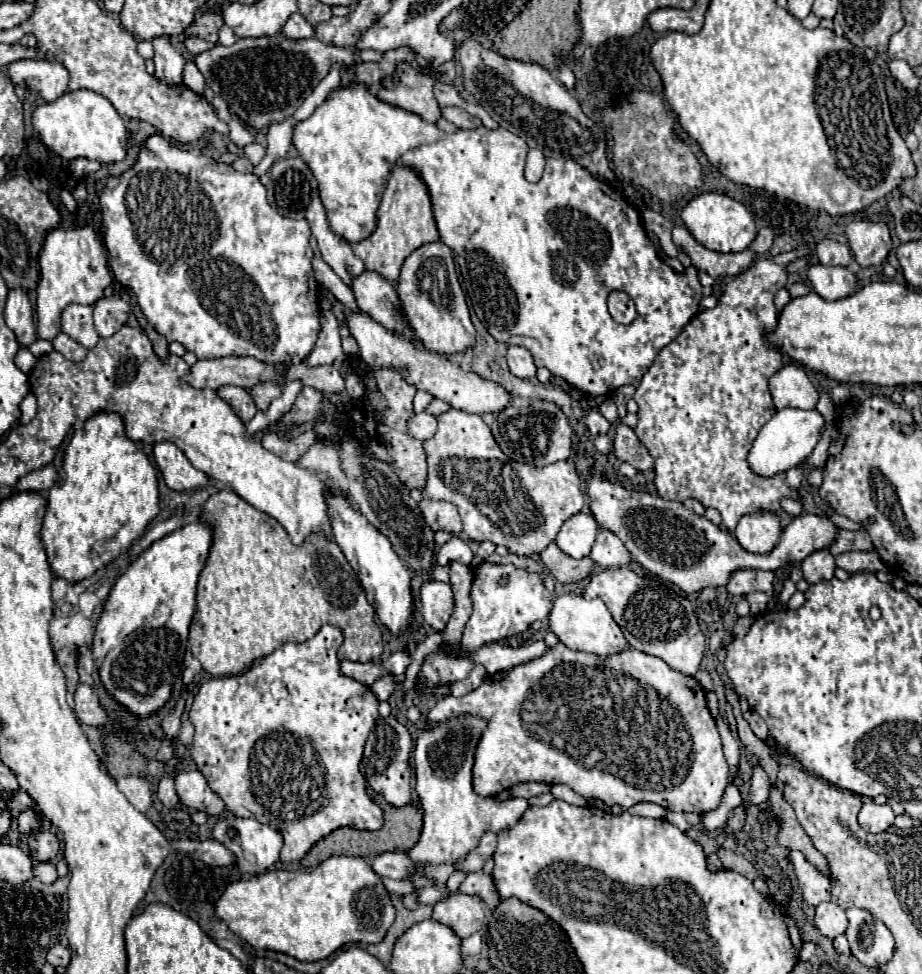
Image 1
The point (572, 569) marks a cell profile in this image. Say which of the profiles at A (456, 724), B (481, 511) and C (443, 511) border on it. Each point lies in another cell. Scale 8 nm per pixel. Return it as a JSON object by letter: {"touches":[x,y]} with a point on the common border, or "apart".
{"A":"apart","B":{"touches":[545,548]},"C":"apart"}

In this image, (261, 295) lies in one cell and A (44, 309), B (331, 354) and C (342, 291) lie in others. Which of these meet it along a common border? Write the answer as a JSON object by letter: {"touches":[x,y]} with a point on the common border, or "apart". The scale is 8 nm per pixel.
{"A":{"touches":[108,258]},"B":{"touches":[317,335]},"C":{"touches":[314,273]}}

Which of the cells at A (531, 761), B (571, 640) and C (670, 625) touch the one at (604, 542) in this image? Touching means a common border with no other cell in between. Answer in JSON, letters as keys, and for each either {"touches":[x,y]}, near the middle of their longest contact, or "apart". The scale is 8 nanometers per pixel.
{"A":"apart","B":"apart","C":{"touches":[613,567]}}

